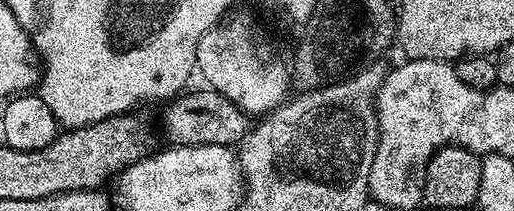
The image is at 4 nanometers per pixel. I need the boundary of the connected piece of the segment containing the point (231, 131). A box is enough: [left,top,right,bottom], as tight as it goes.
[164,88,250,147]

